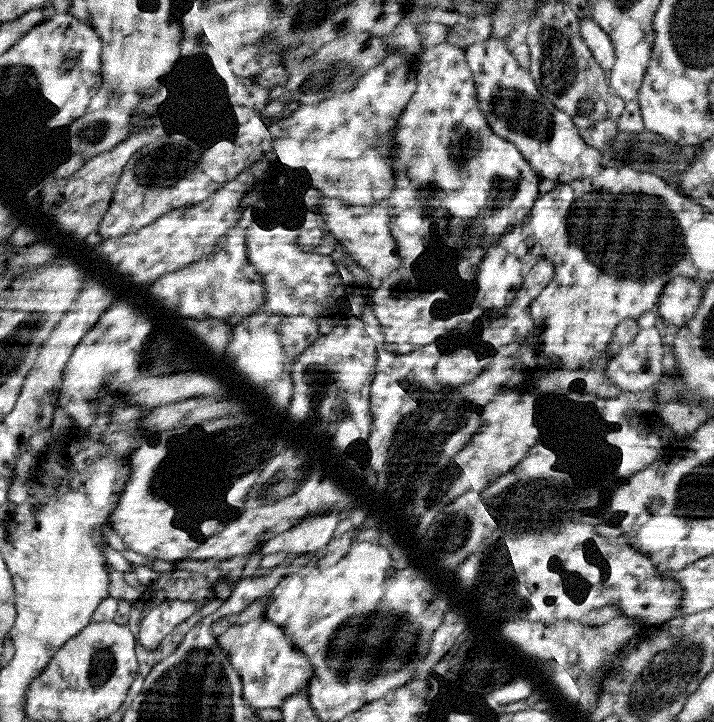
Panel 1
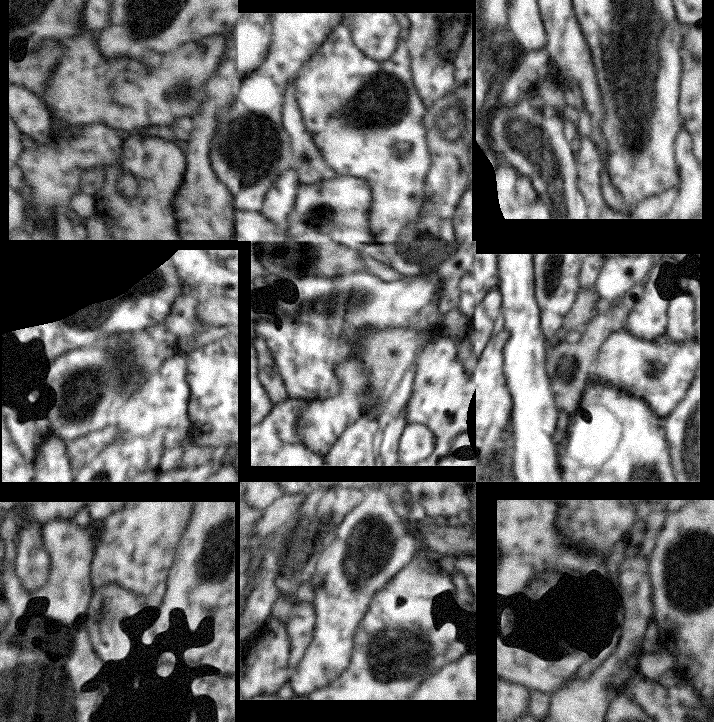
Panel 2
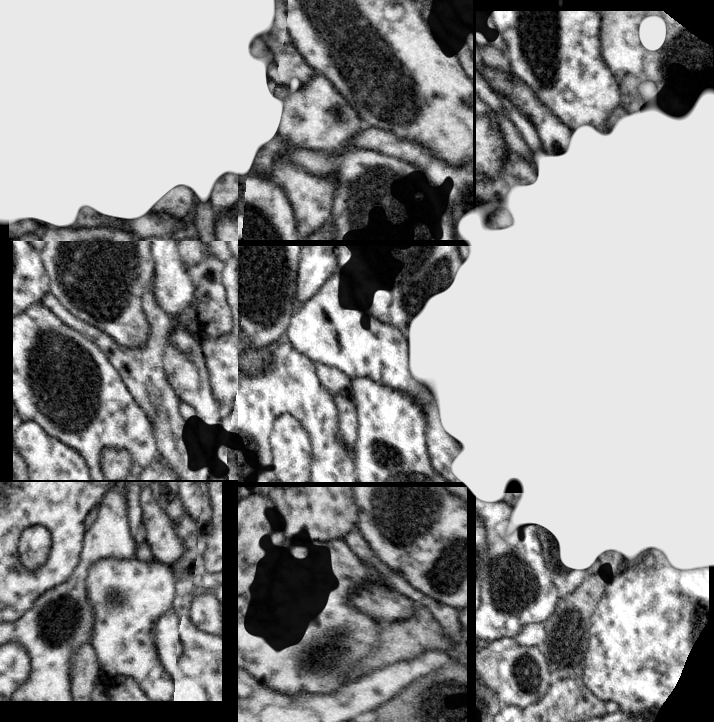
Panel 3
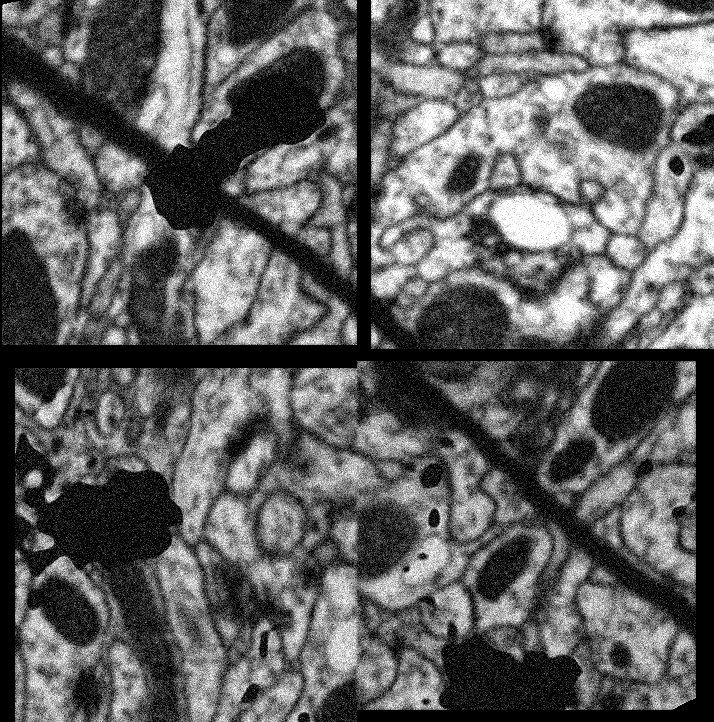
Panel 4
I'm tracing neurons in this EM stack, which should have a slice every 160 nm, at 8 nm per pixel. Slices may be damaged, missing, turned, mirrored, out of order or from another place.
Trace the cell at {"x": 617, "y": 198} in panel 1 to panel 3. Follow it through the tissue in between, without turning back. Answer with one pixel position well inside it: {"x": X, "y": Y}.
{"x": 306, "y": 646}

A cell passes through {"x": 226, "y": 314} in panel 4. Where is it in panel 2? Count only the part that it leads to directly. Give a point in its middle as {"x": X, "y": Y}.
{"x": 656, "y": 370}

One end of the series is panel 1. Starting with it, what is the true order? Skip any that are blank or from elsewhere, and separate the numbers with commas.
1, 3, 2, 4

